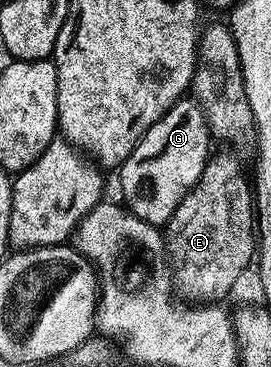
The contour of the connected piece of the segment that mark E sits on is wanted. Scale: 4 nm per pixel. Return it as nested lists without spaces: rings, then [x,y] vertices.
[[[214,151],[205,161],[205,169],[199,182],[179,202],[175,214],[164,229],[165,247],[176,279],[190,292],[197,302],[221,302],[221,299],[237,284],[245,267],[255,260],[255,213],[250,177],[241,164],[229,152]]]

